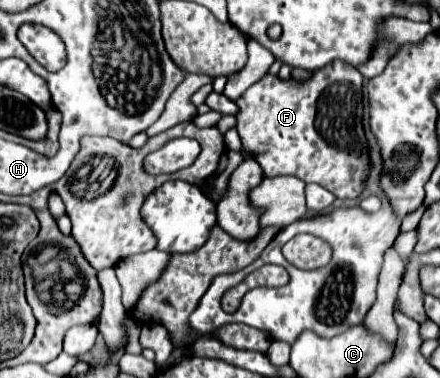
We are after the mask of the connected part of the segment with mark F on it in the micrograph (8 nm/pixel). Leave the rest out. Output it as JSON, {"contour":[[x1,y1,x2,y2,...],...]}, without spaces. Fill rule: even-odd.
{"contour":[[330,62,326,64,322,70,316,70,310,78,306,80,294,80,294,78,288,78,288,80,282,80,280,76,272,76,272,74,266,74,262,80,258,80,256,84,252,84,244,94,242,98,238,98,238,124,236,124,236,130,242,138,242,150,240,154,242,156,252,156,264,170,264,176,282,176,282,174,290,174,290,176,296,176,300,180,304,180,306,184,314,182,314,184,320,184,322,188,326,188,328,192,332,192,336,198,356,198,360,196,362,188,364,188,364,180,368,176,368,152,366,152,366,138,364,138,364,130,362,130,362,74,350,66,348,62]]}

